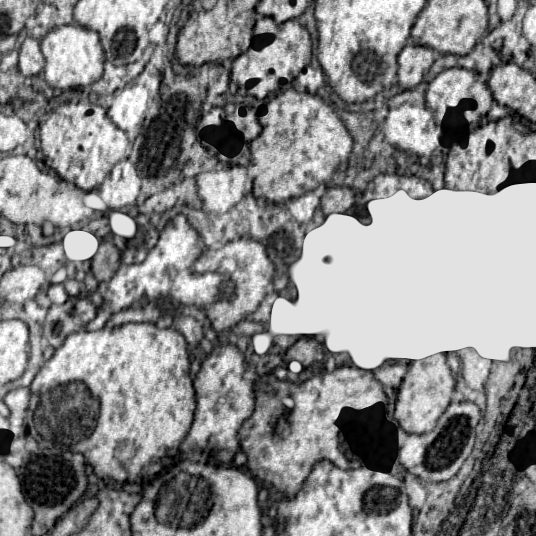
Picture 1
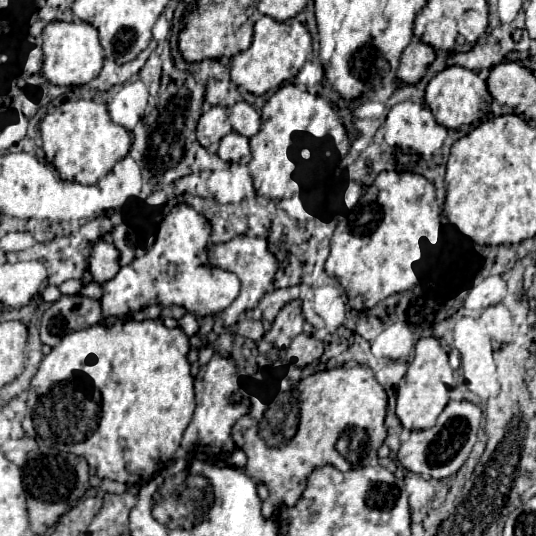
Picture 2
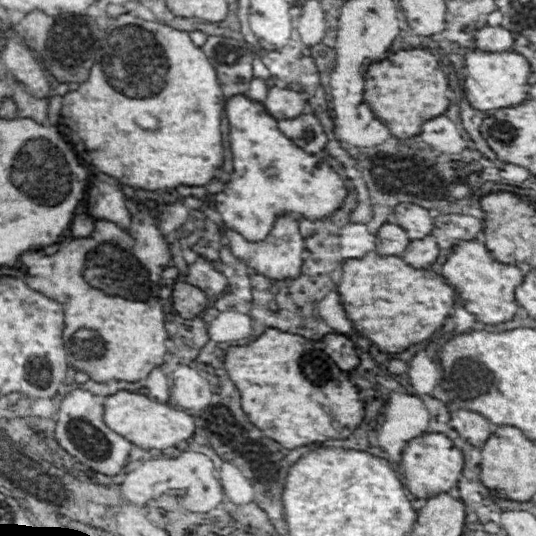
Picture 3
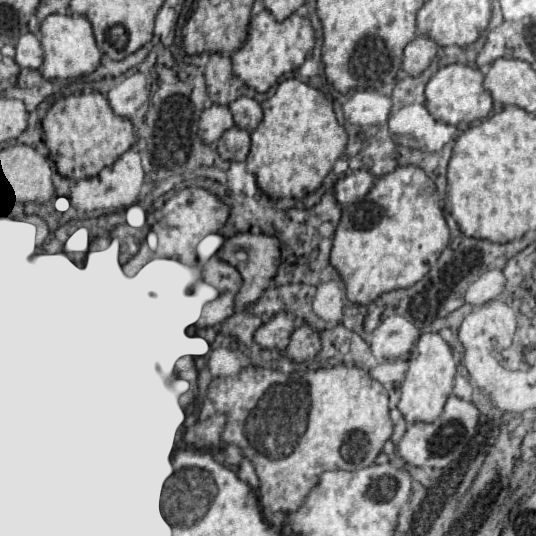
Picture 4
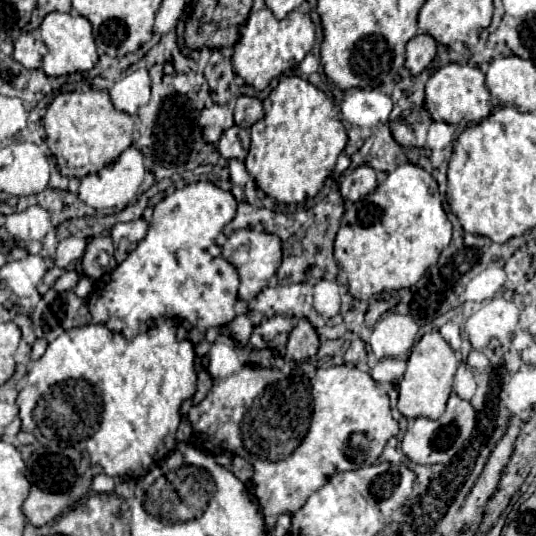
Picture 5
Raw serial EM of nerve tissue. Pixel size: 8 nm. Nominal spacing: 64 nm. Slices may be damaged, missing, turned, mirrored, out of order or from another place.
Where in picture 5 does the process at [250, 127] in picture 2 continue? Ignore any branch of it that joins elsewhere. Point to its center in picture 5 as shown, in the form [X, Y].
[248, 109]

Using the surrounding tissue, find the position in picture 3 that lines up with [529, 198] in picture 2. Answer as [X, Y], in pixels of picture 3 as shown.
[326, 532]

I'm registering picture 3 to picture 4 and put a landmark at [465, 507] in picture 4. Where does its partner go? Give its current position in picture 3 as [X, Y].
[20, 454]

